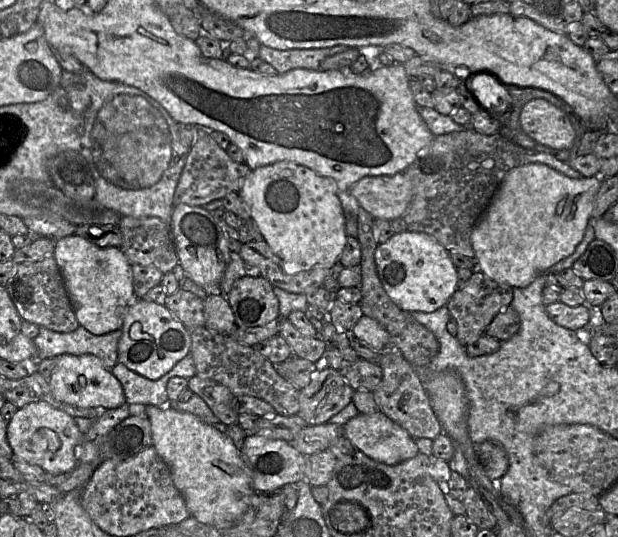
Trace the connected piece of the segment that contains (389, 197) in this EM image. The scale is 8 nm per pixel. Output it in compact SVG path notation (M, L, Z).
M399 172L393 176L363 177L350 188L349 193L375 219L388 221L402 217L412 199L411 182L405 172Z

